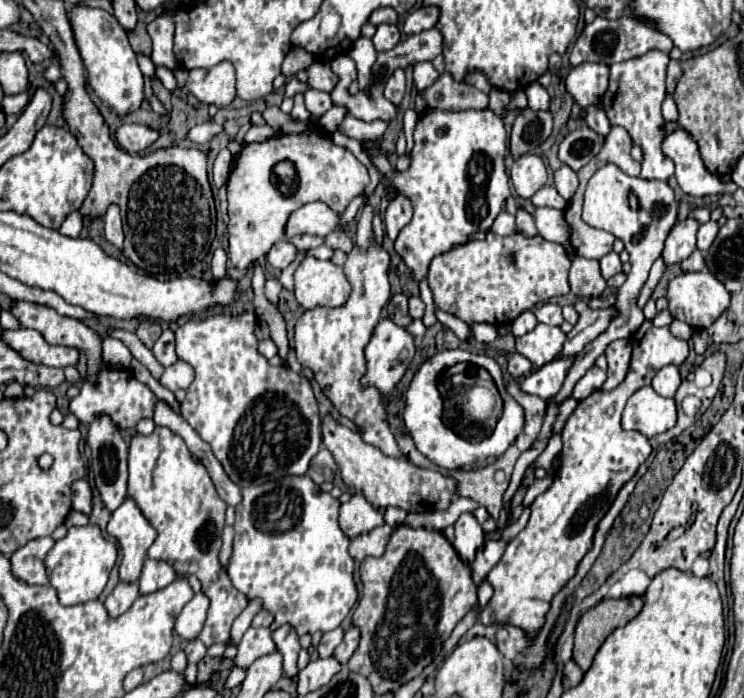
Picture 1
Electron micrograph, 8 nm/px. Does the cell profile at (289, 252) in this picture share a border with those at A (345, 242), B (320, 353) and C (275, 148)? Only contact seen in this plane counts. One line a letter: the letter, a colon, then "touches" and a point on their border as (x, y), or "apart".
A: apart
B: apart
C: touches (273, 245)

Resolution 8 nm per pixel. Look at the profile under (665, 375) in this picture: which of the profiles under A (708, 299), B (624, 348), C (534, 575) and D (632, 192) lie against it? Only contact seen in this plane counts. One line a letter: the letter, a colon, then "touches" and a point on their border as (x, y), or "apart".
A: apart
B: apart
C: touches (661, 368)
D: apart

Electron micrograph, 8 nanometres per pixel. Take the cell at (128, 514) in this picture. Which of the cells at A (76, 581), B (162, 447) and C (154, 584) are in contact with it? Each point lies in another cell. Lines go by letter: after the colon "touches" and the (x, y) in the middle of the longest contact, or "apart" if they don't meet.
A: touches (117, 544)
B: touches (147, 520)
C: touches (142, 568)

